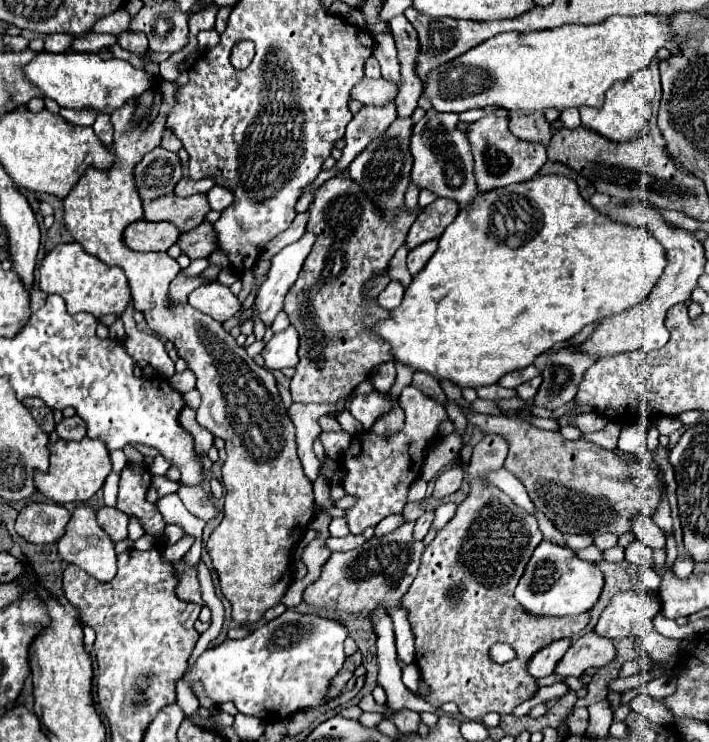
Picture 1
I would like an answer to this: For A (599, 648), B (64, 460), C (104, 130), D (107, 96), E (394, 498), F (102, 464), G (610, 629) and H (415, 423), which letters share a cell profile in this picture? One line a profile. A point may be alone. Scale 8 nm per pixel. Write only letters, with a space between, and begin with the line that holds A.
A
B F
C
D
E H
G

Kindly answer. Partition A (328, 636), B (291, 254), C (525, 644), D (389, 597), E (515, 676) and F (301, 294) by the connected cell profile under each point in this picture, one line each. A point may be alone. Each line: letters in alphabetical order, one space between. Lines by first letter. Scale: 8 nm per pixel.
A
B
C E
D
F

